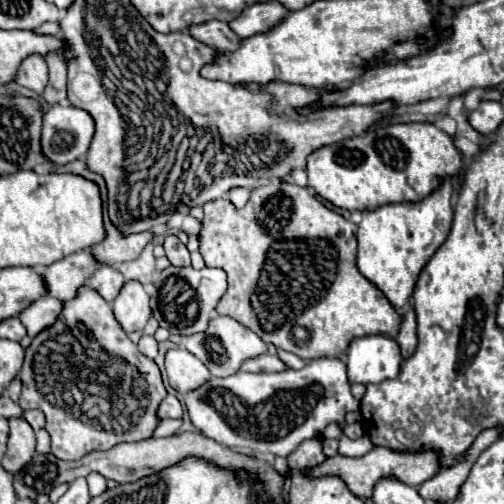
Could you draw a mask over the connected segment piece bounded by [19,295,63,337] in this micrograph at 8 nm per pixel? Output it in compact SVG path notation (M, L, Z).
M43 295L35 303L31 303L31 307L25 307L21 311L19 319L25 325L27 335L35 337L39 331L43 331L51 323L55 323L55 319L61 313L61 305L63 303L59 303L59 299L51 299L49 295Z

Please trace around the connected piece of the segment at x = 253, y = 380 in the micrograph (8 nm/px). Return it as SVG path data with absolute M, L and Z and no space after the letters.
M315 359L299 371L285 369L279 373L243 373L237 371L229 377L211 377L207 383L195 391L183 395L191 423L209 439L223 443L227 447L237 447L251 453L273 453L287 457L295 447L311 437L319 437L327 423L337 421L345 427L345 413L357 411L359 401L351 395L347 381L347 367L341 359Z

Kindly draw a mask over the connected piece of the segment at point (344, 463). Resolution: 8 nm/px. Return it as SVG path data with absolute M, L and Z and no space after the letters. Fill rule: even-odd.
M375 447L365 457L359 457L359 459L351 459L351 457L343 457L343 455L329 457L325 463L321 463L315 469L311 469L311 475L313 477L339 475L355 495L371 497L373 487L381 477L397 477L399 481L417 487L423 481L427 481L433 475L437 475L441 467L443 465L441 465L441 459L439 459L437 451L391 451L389 447Z

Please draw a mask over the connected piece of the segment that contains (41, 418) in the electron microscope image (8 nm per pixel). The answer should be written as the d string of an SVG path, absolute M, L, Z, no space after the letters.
M31 409L31 411L25 411L23 415L25 415L25 419L29 421L29 425L31 425L35 431L39 431L41 427L45 427L45 415L43 415L39 409Z

